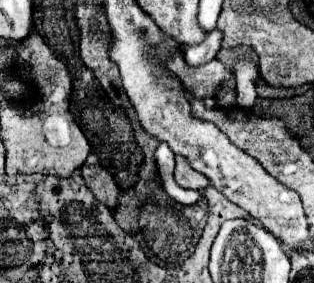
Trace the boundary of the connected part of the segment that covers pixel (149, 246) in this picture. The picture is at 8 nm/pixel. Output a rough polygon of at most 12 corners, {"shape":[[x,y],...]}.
{"shape":[[140,127],[140,185],[120,193],[114,217],[162,267],[194,251],[208,201],[174,203],[158,183],[160,143]]}

